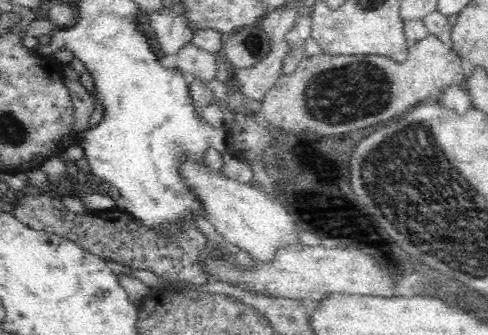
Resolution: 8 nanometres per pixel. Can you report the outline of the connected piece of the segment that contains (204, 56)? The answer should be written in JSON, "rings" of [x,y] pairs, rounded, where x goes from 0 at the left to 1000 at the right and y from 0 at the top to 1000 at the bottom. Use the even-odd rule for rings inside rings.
{"rings":[[[385,125],[363,164],[363,203],[377,221],[381,248],[391,251],[398,236],[406,236],[426,251],[443,230],[447,188],[430,152],[406,143],[398,125]]]}

